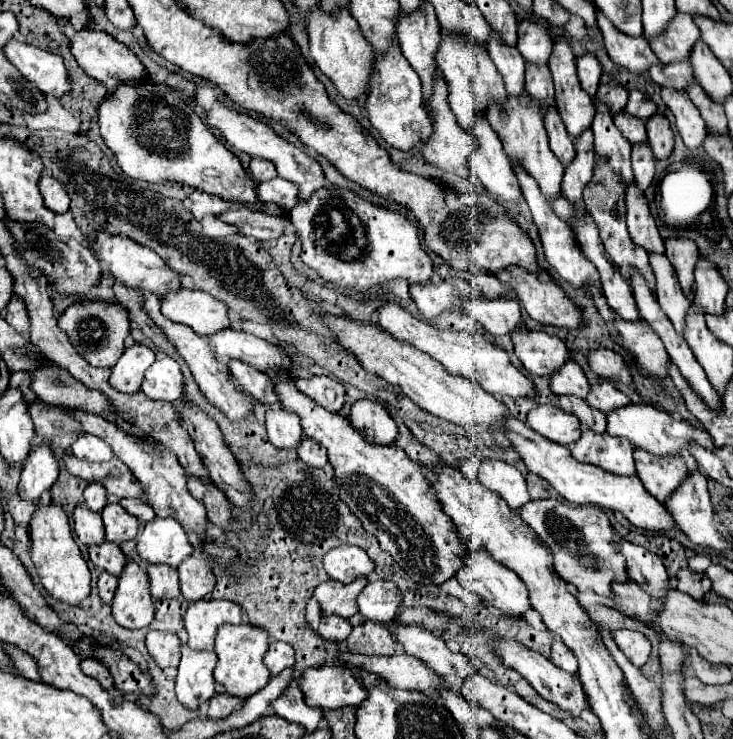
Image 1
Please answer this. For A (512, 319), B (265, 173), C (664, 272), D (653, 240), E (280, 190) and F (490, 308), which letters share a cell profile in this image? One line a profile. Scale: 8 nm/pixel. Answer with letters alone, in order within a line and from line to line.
A F
B
C
D
E

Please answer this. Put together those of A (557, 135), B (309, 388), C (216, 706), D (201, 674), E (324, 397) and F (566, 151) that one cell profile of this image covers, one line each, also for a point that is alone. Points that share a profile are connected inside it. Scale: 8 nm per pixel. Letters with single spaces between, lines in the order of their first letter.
A F
B E
C
D

